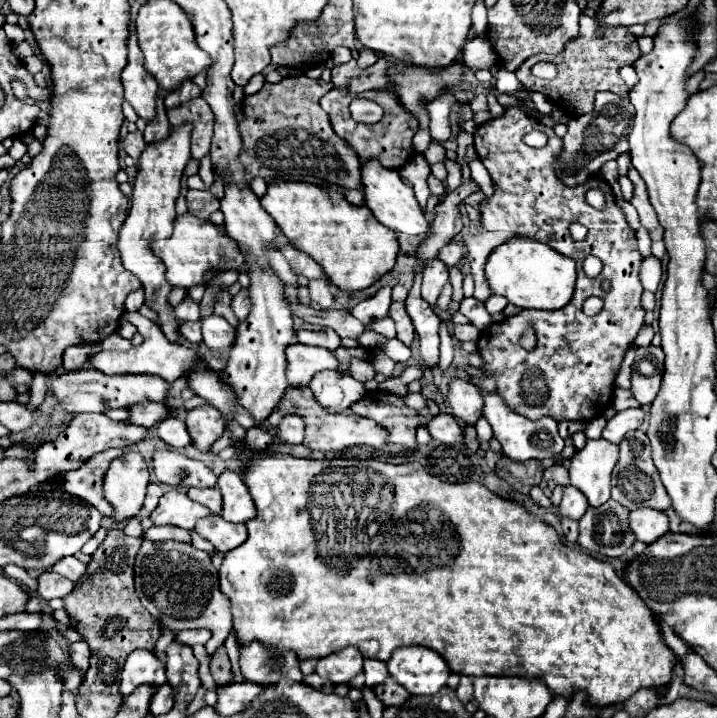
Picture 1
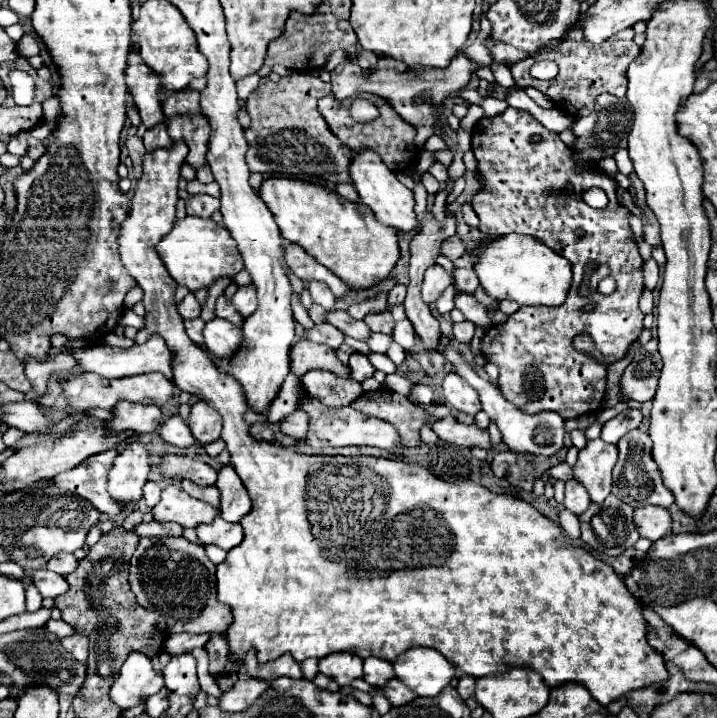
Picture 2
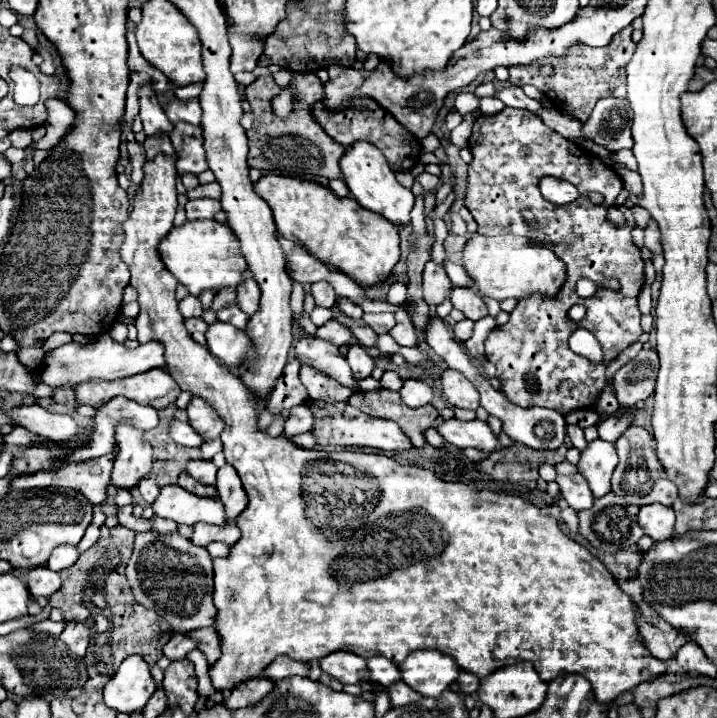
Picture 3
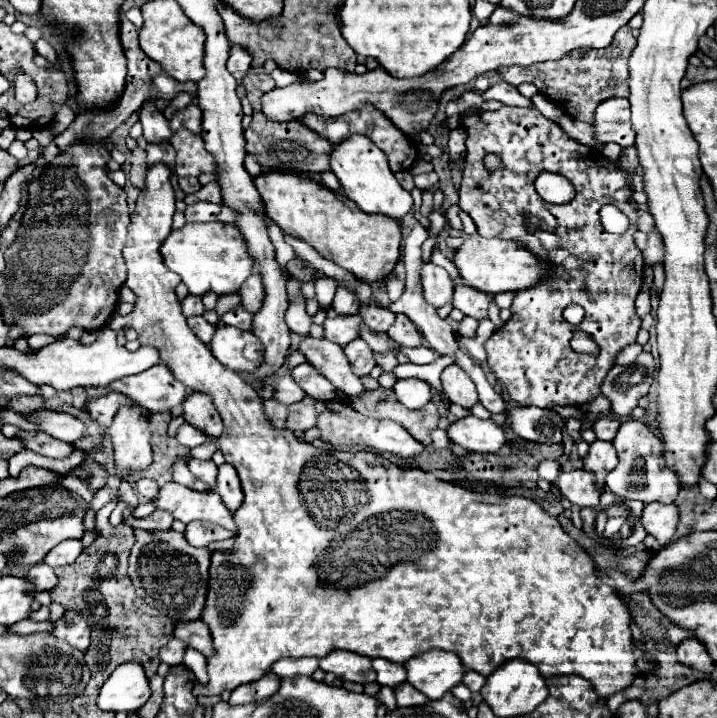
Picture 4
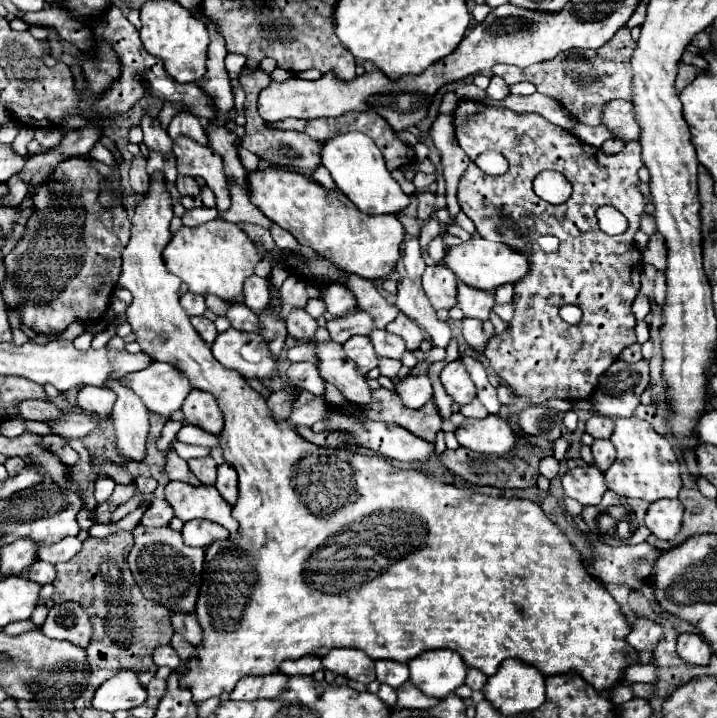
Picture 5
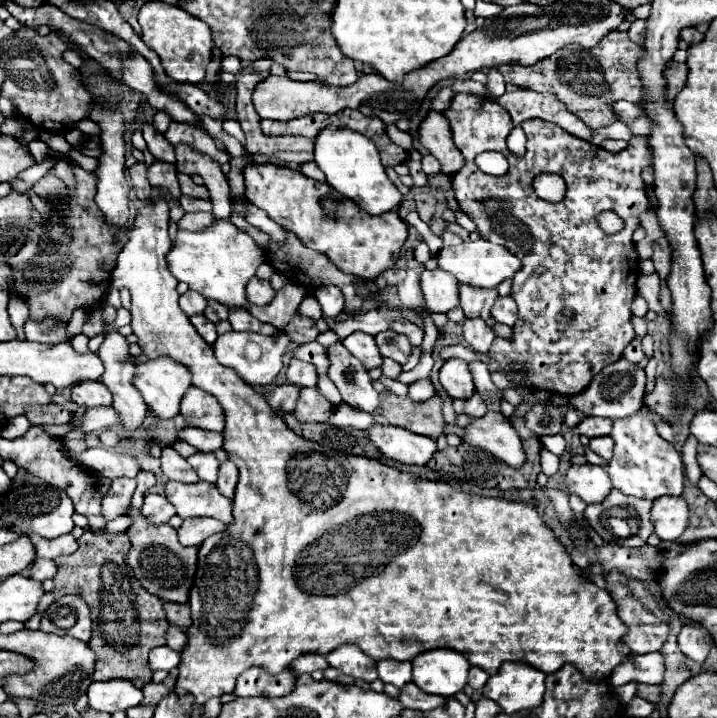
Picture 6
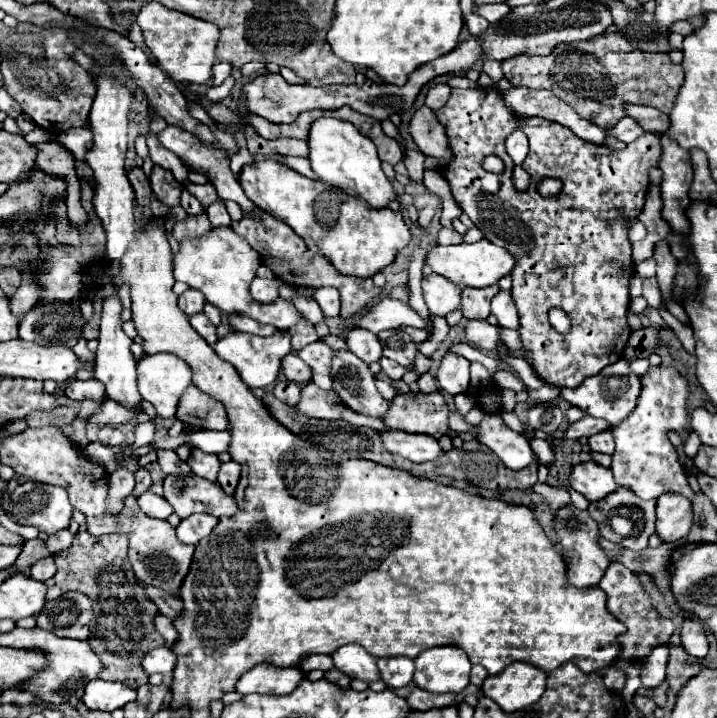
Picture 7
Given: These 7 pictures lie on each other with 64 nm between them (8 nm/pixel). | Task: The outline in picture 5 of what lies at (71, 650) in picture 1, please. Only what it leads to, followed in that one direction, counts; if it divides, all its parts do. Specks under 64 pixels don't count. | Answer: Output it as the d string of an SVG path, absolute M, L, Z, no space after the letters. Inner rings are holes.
M64 602L64 604L54 604L50 608L46 622L42 624L42 632L50 638L70 640L86 648L92 636L92 622L88 612L80 608L80 604Z

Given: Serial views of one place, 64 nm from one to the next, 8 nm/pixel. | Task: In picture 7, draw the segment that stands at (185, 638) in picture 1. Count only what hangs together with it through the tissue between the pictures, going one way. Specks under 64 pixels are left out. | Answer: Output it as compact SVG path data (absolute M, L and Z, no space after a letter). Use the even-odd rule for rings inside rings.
M166 646L150 650L142 660L142 668L146 674L170 674L174 664L176 664L176 654Z

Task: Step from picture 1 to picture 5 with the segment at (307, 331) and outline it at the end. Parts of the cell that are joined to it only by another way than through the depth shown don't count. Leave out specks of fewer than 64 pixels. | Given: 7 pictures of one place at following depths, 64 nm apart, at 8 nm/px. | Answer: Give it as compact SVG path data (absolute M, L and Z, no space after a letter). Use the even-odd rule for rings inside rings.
M352 312L352 314L330 320L326 328L328 328L334 342L344 344L350 336L356 336L356 334L368 336L376 326L374 326L374 320L368 312Z

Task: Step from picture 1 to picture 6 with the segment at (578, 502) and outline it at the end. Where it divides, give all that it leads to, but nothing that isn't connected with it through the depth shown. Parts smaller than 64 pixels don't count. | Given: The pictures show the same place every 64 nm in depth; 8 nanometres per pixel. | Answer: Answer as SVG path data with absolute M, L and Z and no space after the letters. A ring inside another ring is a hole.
M574 464L570 466L566 478L566 488L570 494L580 496L586 504L600 502L612 490L612 482L608 480L608 472L602 466L594 464Z

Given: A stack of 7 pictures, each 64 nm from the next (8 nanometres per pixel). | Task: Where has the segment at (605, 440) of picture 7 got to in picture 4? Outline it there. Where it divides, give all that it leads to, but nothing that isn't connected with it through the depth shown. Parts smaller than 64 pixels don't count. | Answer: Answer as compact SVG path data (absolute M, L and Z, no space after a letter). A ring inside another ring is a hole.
M594 440L590 444L590 452L584 458L584 468L596 474L596 482L600 484L600 488L604 488L604 478L616 464L618 464L618 458L612 442Z

